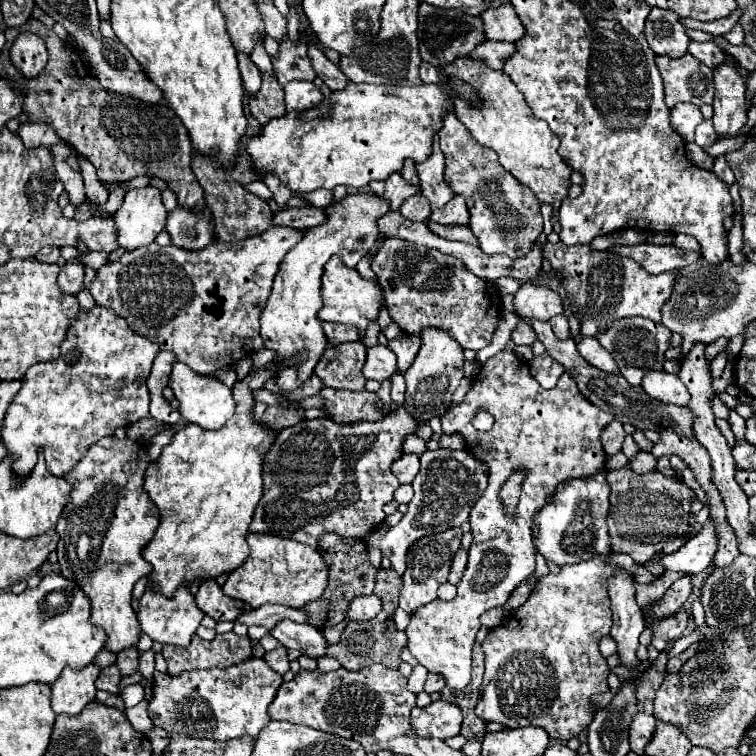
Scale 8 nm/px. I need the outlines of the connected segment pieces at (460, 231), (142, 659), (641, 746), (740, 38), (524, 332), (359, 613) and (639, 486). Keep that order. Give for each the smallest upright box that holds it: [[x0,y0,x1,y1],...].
[[427,220,479,246],[139,650,155,700],[629,712,655,752],[723,24,744,45],[511,322,537,346],[347,594,381,622],[607,468,695,564]]

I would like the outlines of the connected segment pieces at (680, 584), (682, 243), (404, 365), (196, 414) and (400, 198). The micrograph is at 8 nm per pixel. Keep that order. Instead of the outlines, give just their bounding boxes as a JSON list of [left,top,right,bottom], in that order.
[[653,576,693,620],[673,234,701,252],[387,334,421,372],[169,362,235,430],[369,172,421,211]]

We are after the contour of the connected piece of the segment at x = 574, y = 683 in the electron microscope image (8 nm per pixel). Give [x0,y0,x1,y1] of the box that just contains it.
[475,552,625,740]

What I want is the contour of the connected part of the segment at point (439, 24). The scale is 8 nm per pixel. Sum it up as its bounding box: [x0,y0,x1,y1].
[419,2,485,68]

